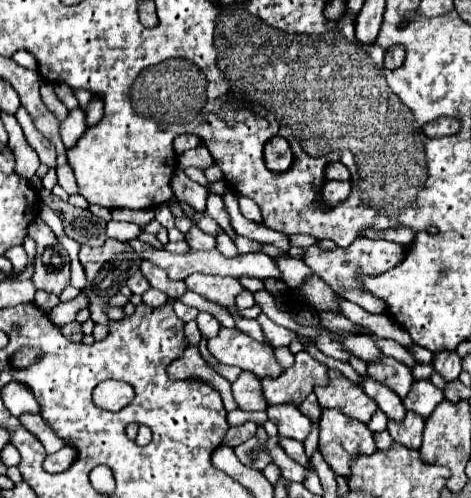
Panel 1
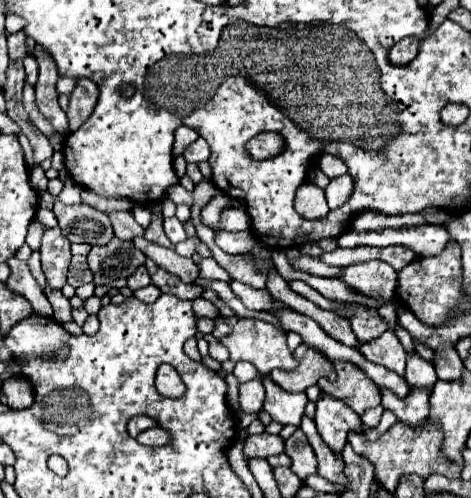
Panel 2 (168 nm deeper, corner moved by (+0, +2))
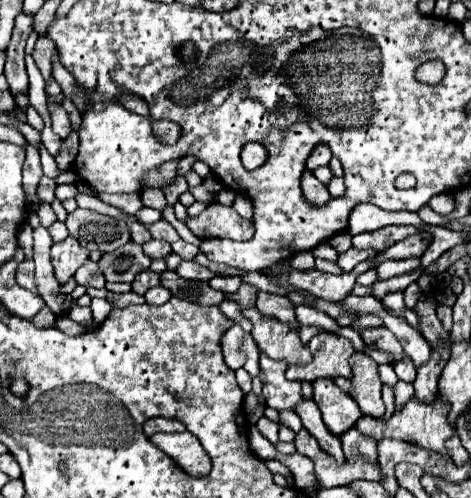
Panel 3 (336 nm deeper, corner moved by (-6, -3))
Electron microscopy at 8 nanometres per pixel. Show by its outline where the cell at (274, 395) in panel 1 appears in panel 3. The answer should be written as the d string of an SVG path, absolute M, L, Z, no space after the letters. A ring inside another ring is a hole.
M322 332L310 340L308 348L314 356L312 362L292 364L286 370L286 378L312 382L316 378L336 378L336 376L350 378L352 376L348 360L354 354L354 346L350 346L346 338L330 332Z

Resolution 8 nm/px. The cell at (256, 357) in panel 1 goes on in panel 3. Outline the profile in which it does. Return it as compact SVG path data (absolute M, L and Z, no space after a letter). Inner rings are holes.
M248 306L242 312L254 324L252 338L256 340L260 352L288 364L306 364L312 360L308 346L300 342L300 328L286 328L286 324L270 320L270 316L262 316L254 306Z

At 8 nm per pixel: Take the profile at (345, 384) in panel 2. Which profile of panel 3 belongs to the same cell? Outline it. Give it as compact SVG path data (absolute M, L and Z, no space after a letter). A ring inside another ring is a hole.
M354 352L350 358L350 366L352 366L352 378L334 378L334 382L346 392L350 394L360 410L368 416L380 418L384 414L384 404L382 404L382 382L378 376L378 364L364 352Z

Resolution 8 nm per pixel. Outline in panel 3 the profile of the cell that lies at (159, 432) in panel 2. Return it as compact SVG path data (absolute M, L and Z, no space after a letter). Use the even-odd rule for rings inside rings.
M190 432L154 434L150 440L162 452L166 452L186 474L190 474L194 478L206 476L210 472L210 468L212 468L210 458L208 458L206 450L202 448L200 440Z

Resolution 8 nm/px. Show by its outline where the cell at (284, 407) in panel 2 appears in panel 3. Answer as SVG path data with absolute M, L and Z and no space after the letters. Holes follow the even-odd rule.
M260 352L260 380L264 380L264 400L266 406L276 410L294 410L302 400L300 382L288 380L284 376L286 368L288 364L282 364L282 360L270 360Z

